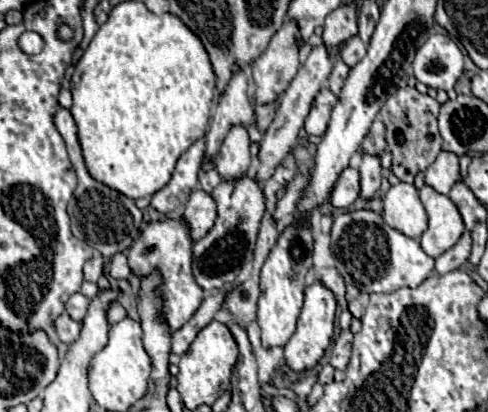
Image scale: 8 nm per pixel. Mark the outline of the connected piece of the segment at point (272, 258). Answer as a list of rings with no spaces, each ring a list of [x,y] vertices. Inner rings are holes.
[[[289,224],[285,232],[279,236],[275,248],[271,250],[263,270],[261,270],[261,296],[257,308],[257,322],[261,326],[261,344],[263,348],[285,346],[297,328],[297,318],[303,306],[303,290],[305,290],[305,274],[311,268],[311,252],[313,252],[313,236],[309,226],[297,228]]]

